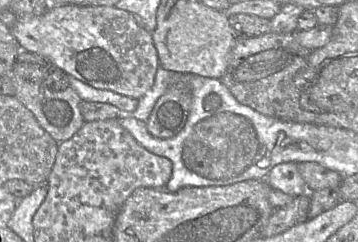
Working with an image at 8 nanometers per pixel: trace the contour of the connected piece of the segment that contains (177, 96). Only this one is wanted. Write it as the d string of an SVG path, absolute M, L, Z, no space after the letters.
M176 72L170 76L169 86L155 103L146 122L147 130L152 136L167 139L175 136L184 128L192 105L190 78L193 75L195 74Z

